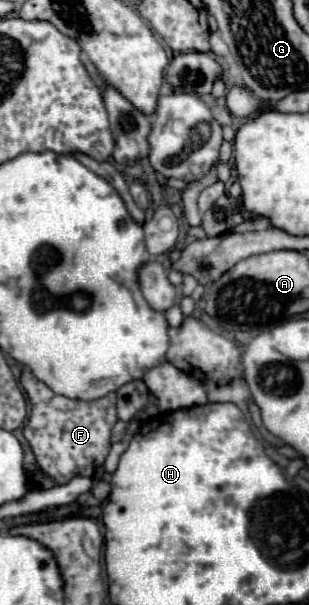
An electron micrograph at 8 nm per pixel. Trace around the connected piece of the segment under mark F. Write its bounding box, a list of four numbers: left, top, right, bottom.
[20,369,118,485]

